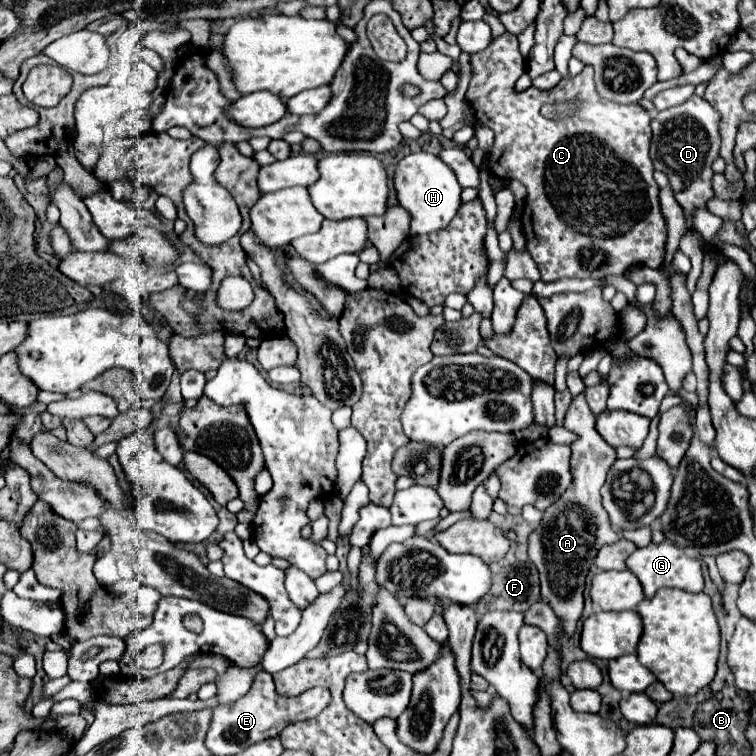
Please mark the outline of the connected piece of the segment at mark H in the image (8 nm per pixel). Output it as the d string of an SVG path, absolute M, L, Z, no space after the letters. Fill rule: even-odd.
M429 152L407 154L399 160L393 176L393 186L397 192L399 204L411 214L411 236L421 236L429 232L439 232L449 226L449 220L455 218L461 206L461 186L455 178L455 172Z

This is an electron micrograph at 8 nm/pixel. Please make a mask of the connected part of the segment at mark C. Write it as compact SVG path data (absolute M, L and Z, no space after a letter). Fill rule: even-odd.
M509 32L501 34L489 44L489 48L485 48L485 52L471 56L473 74L465 100L473 108L477 124L495 132L495 142L487 156L491 174L505 182L519 180L527 188L521 228L527 240L527 250L541 272L541 280L555 282L559 278L621 276L635 264L659 268L661 256L665 254L665 220L657 204L659 188L653 180L653 164L649 158L649 112L639 104L623 106L601 100L593 84L593 68L589 66L577 76L563 78L553 90L527 88L525 92L515 92L516 81L525 73L525 62L519 52L517 36ZM571 100L579 102L579 110L563 122L545 118L539 112L545 104Z

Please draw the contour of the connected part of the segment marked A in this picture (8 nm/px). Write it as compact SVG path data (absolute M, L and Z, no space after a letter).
M583 394L573 398L563 426L573 434L577 434L577 440L571 442L573 482L559 496L559 500L543 512L539 528L531 532L529 558L539 570L543 600L549 602L555 614L563 620L565 634L571 636L583 612L583 588L585 588L585 576L589 572L589 566L593 564L603 544L619 540L619 534L613 532L613 526L609 524L609 516L601 506L601 492L599 492L609 468L617 460L617 454L615 454L615 448L609 446L595 430L595 414L589 410Z

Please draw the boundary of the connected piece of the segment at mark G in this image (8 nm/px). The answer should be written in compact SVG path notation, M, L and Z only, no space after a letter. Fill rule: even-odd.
M661 542L661 544L649 544L645 548L637 548L629 558L627 558L627 570L633 572L641 586L645 596L653 596L659 588L679 588L685 592L701 592L703 590L703 576L701 576L701 564L693 558L689 558L681 548Z

